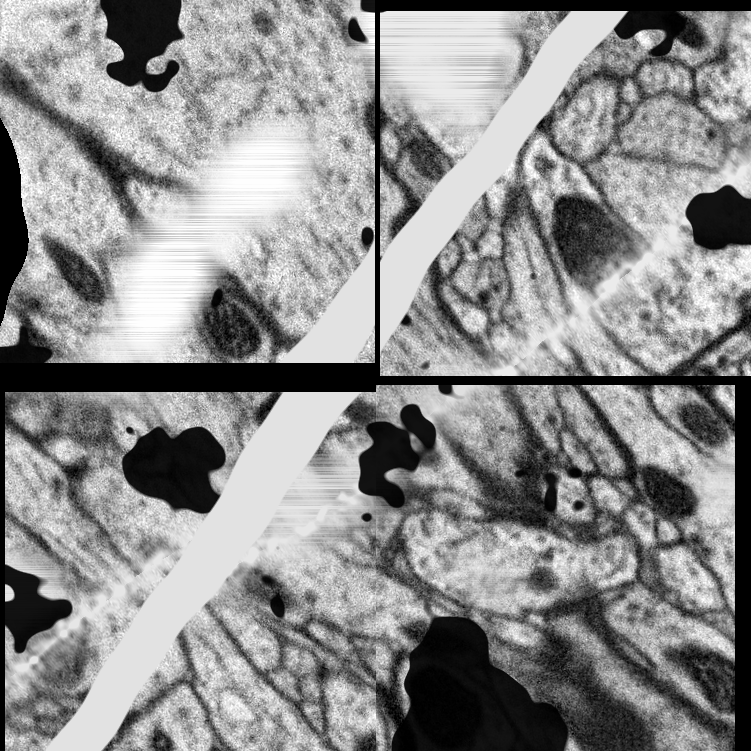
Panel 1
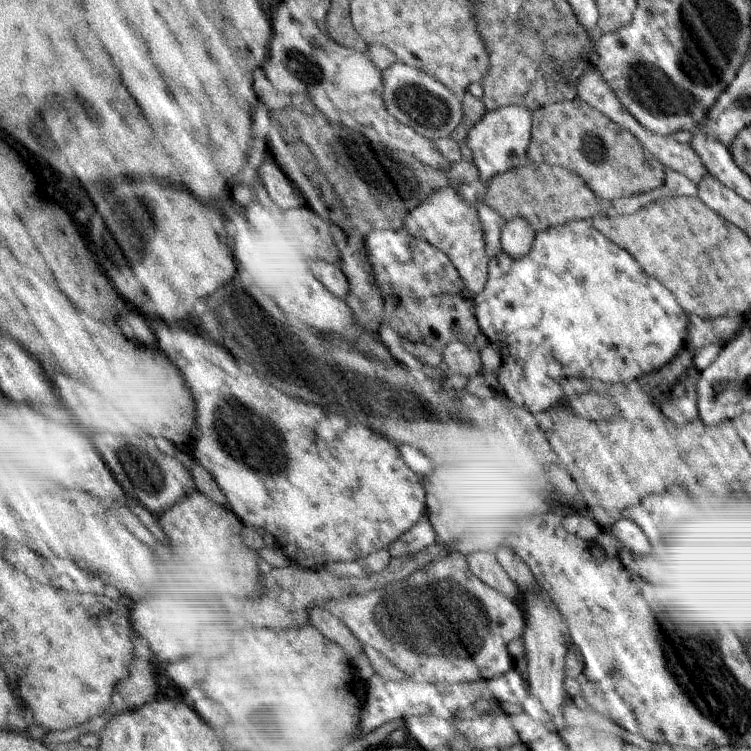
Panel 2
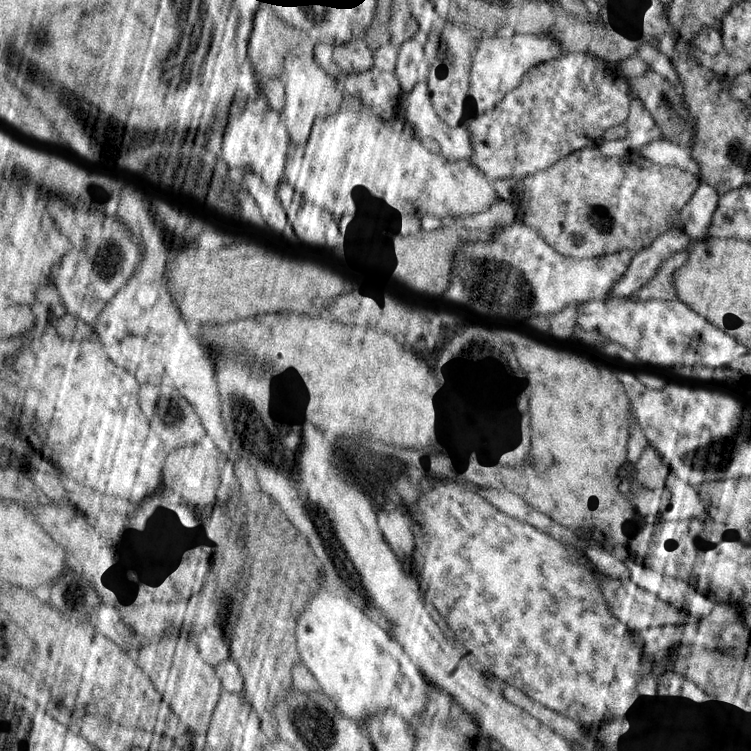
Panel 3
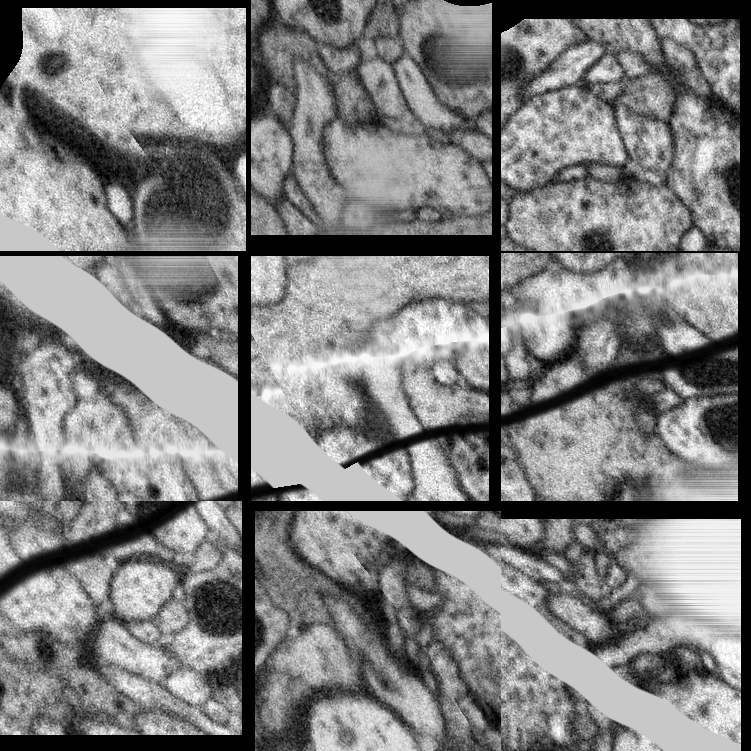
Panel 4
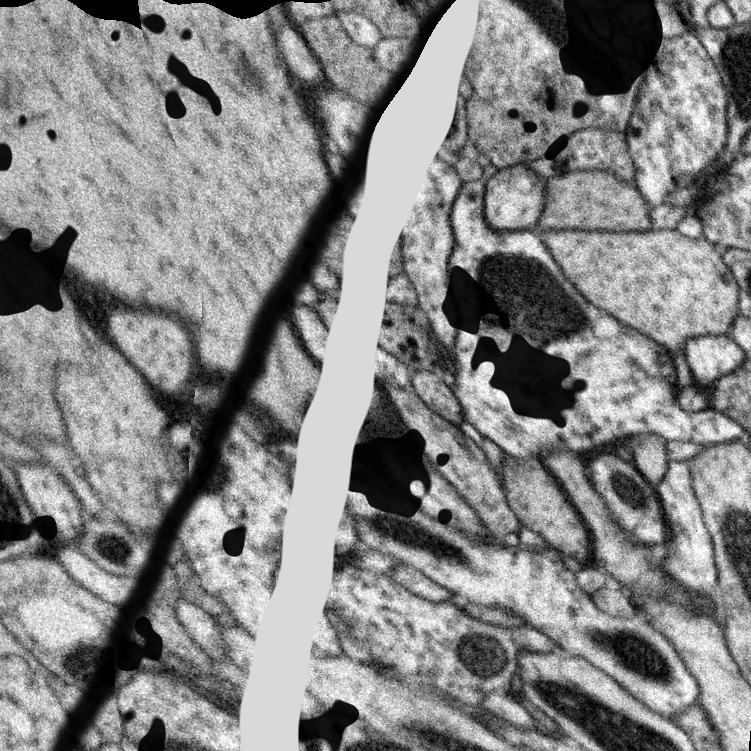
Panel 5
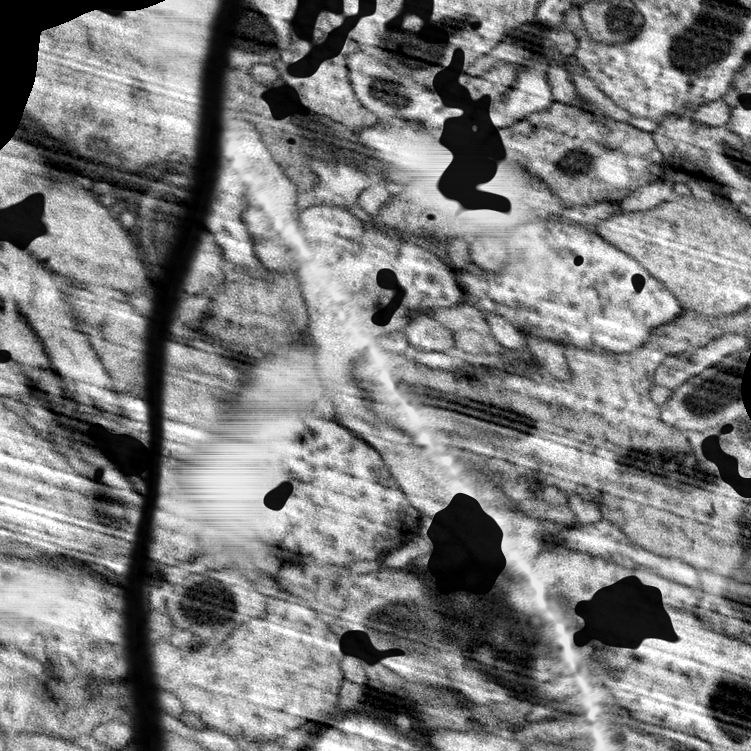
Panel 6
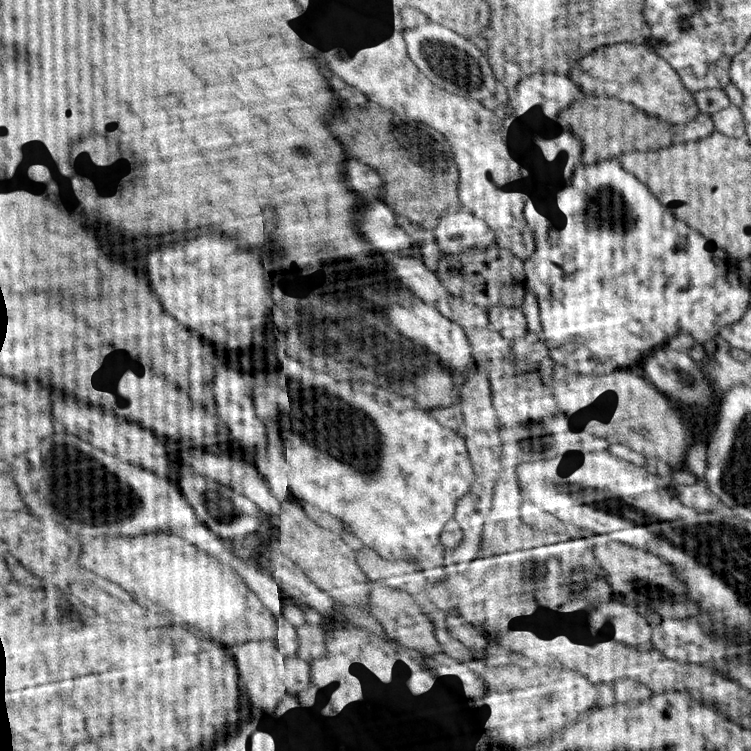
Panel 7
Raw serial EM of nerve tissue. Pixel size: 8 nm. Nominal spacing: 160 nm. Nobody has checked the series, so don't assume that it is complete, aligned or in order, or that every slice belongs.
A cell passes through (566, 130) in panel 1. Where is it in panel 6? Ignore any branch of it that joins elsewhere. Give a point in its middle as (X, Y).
(490, 254)

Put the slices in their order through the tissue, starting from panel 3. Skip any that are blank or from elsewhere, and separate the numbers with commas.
3, 4, 6, 2, 7, 5, 1

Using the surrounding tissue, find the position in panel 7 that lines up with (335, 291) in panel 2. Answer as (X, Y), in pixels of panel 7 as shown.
(382, 262)

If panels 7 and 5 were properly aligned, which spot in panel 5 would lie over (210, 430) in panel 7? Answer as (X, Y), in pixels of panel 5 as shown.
(120, 463)

